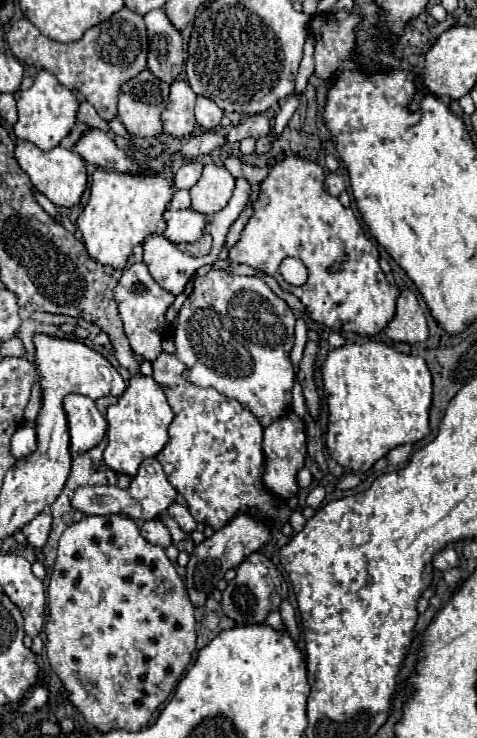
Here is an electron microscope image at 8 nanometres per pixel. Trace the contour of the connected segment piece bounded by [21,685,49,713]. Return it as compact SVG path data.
M39 685L39 687L33 689L31 697L25 701L25 705L21 707L21 711L31 713L33 709L39 709L41 705L45 705L47 699L49 699L49 687L47 687L47 685Z

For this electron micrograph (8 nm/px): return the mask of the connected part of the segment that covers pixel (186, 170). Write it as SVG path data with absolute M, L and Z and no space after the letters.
M187 161L185 165L181 165L173 175L175 187L191 189L197 183L197 179L201 177L201 169L203 169L203 163L199 163L199 161Z

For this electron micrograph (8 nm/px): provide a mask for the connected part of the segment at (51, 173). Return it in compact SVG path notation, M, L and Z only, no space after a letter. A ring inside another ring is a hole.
M21 141L15 147L15 159L19 167L29 175L31 183L57 207L73 207L79 203L85 187L87 187L87 171L83 159L63 147L53 147L51 151L41 151L37 145L29 141Z

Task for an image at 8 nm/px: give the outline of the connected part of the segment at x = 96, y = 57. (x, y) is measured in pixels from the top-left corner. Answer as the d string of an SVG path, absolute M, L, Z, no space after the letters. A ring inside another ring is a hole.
M123 7L109 21L91 27L83 39L75 43L57 43L45 37L29 19L19 19L7 33L9 47L17 59L37 69L47 69L57 75L67 89L77 89L101 115L109 121L117 115L119 87L147 67L147 35L143 17Z

